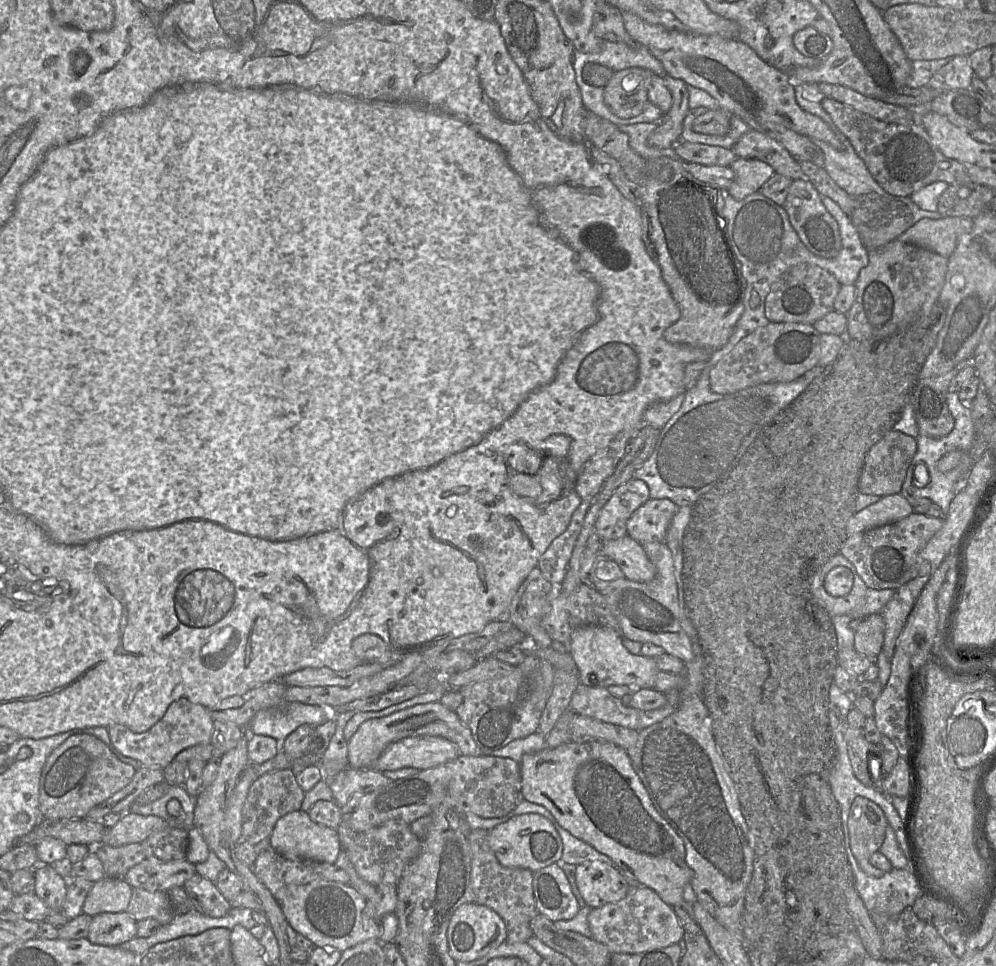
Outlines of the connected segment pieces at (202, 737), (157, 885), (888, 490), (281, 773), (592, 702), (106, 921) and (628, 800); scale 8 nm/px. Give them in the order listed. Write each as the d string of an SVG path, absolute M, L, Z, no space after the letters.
M181 698L171 703L164 716L143 733L135 733L121 724L111 725L107 729L112 745L124 756L137 760L144 767L164 769L184 749L210 743L213 722L208 708Z
M148 857L129 869L123 879L132 888L167 892L174 886L184 886L195 873L195 865L187 860L161 861Z
M892 429L868 451L862 467L858 490L863 494L880 497L899 494L907 469L917 451L916 438Z
M294 768L281 769L260 776L250 787L242 808L242 840L257 844L269 838L276 823L286 814L301 809L305 792L298 784Z
M579 684L572 694L571 710L597 720L618 726L641 730L641 710L625 706L621 699L611 695L607 688Z
M126 911L92 917L87 939L96 945L120 946L137 935L137 921Z
M607 741L569 742L526 754L519 765L524 800L544 806L561 827L607 855L629 877L655 891L668 905L684 903L683 889L691 882L693 871L686 863L683 839L654 807L626 750Z

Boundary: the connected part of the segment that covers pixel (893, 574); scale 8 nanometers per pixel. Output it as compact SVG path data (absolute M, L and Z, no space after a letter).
M912 513L892 524L849 536L840 550L869 589L898 589L914 577L918 553L942 528L943 519Z

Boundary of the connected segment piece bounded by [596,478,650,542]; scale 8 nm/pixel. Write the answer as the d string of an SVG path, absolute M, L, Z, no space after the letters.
M632 478L619 486L601 509L596 521L597 535L602 542L627 535L631 515L650 499L643 480Z

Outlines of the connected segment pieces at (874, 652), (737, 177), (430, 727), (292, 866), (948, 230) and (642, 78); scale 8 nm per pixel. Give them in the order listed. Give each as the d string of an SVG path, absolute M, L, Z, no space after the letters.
M880 613L864 618L854 633L854 649L869 658L876 658L882 652L885 622Z
M736 159L730 166L734 172L734 180L725 191L736 200L759 192L763 184L775 173L767 163L758 159Z
M432 702L415 705L385 717L363 722L347 743L348 767L356 770L371 769L372 764L389 744L414 736L439 736L456 744L462 755L478 755L479 748L473 739L471 730L462 723L454 711L440 702Z
M272 847L258 855L253 865L253 872L273 896L285 886L303 885L316 880L349 884L349 875L335 864L290 859Z
M945 217L941 220L923 218L897 239L949 258L956 248L959 236L969 232L972 226L973 218L970 217Z
M631 67L616 71L604 87L604 102L619 118L640 115L649 103L648 89L654 73Z

